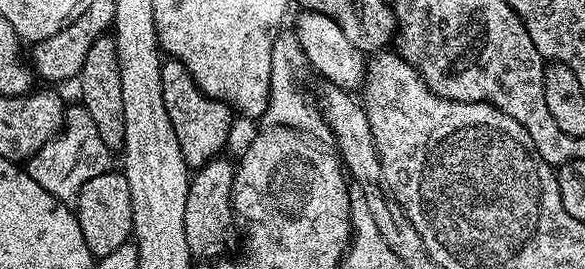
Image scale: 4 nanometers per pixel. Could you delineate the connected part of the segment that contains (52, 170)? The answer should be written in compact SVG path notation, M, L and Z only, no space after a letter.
M75 104L67 106L64 128L54 139L50 139L50 143L46 143L46 147L42 147L26 162L30 179L34 179L38 187L50 191L50 195L65 203L75 202L82 187L86 187L86 183L90 183L94 175L102 175L113 168L113 150L108 149L106 143L102 143L102 135L98 135L98 127L94 127L94 119L90 119L83 104Z

